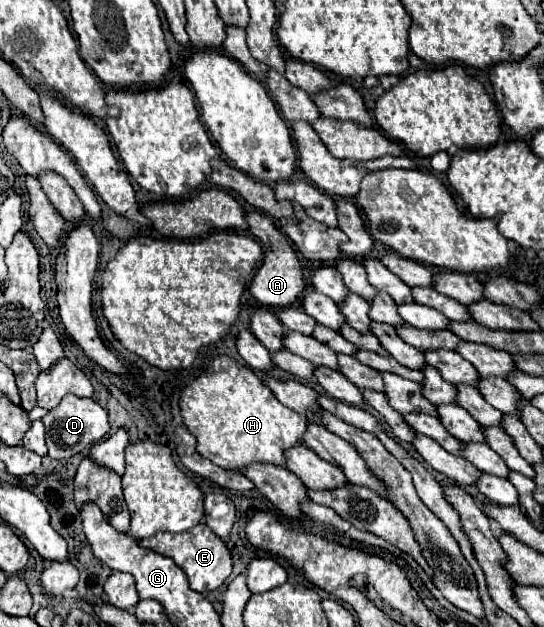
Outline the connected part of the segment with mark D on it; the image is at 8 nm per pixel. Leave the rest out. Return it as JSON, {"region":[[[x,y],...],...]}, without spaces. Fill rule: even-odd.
{"region":[[[65,395],[63,401],[55,409],[51,409],[41,421],[45,423],[45,439],[49,447],[49,457],[53,459],[67,459],[75,453],[81,453],[91,443],[101,441],[109,431],[107,411],[97,405],[91,397]]]}

